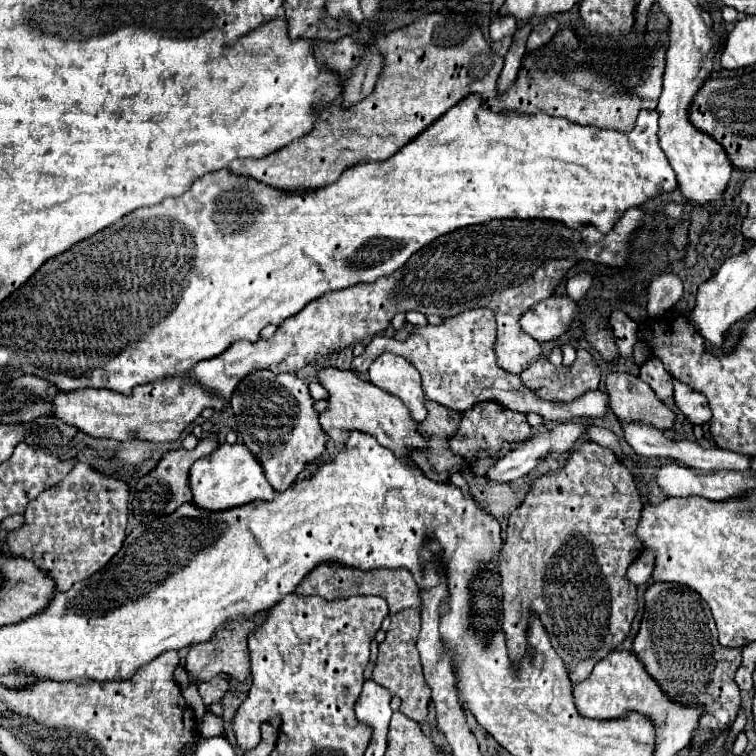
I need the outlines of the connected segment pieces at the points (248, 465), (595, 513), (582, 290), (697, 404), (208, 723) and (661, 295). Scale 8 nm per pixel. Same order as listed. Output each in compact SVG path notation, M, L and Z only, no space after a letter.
M221 444L213 454L197 460L189 472L189 488L193 492L193 504L207 512L219 512L235 508L255 500L271 500L275 496L271 484L263 476L261 464L243 444Z
M583 442L569 454L567 464L559 472L551 472L533 482L533 490L527 494L525 502L509 518L507 542L499 560L503 580L503 632L509 658L515 666L527 652L527 624L531 612L537 614L543 628L549 632L553 650L569 668L573 686L587 680L595 664L629 636L639 598L637 586L627 580L625 572L643 550L635 534L641 508L643 502L629 470L611 450L595 442Z
M579 274L579 276L573 276L573 278L567 280L565 290L567 290L567 296L571 300L579 302L581 298L585 298L589 286L591 286L591 274Z
M673 380L675 386L675 404L683 412L683 416L693 424L693 426L703 426L711 420L711 408L707 402L707 396L693 390L691 386Z
M207 712L202 719L202 734L206 737L223 736L225 724L223 718L217 718L213 712Z
M675 274L657 276L649 286L649 302L647 302L649 316L657 316L673 308L675 302L681 298L681 294L683 294L683 284L679 276Z

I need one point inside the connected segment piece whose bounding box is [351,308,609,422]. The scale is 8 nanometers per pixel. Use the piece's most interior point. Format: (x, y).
(456, 360)

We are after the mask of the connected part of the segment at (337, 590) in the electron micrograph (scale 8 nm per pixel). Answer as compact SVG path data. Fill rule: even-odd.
M319 564L295 588L295 594L321 596L323 600L339 600L339 598L359 596L359 594L377 594L377 596L383 596L387 600L391 614L395 614L403 608L419 608L421 606L419 604L419 586L407 568L399 568L399 570L373 568L373 570L361 572L361 568L341 568L341 564Z

